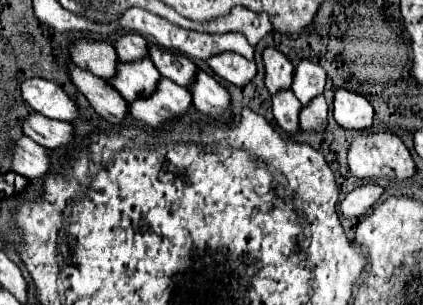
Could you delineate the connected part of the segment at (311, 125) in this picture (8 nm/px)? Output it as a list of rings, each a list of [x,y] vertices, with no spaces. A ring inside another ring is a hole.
[[[324,96],[314,98],[300,112],[300,128],[306,132],[324,132],[328,128],[328,104]]]

